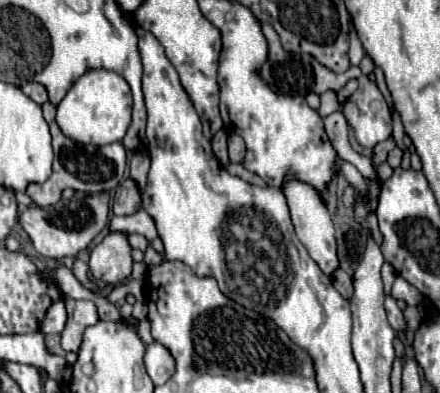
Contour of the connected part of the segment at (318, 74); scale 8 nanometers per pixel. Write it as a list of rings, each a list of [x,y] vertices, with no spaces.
[[[270,27],[270,31],[266,33],[268,35],[268,43],[270,43],[270,55],[268,55],[268,61],[270,65],[262,65],[260,67],[260,77],[268,83],[268,87],[278,93],[278,95],[300,95],[300,97],[306,97],[308,93],[324,93],[328,89],[332,91],[340,91],[350,79],[354,77],[360,77],[360,69],[356,67],[350,67],[348,71],[344,73],[332,73],[330,69],[326,69],[324,65],[320,65],[314,57],[308,57],[308,55],[292,55],[292,53],[286,53],[280,45],[280,39],[276,37],[276,31]]]

